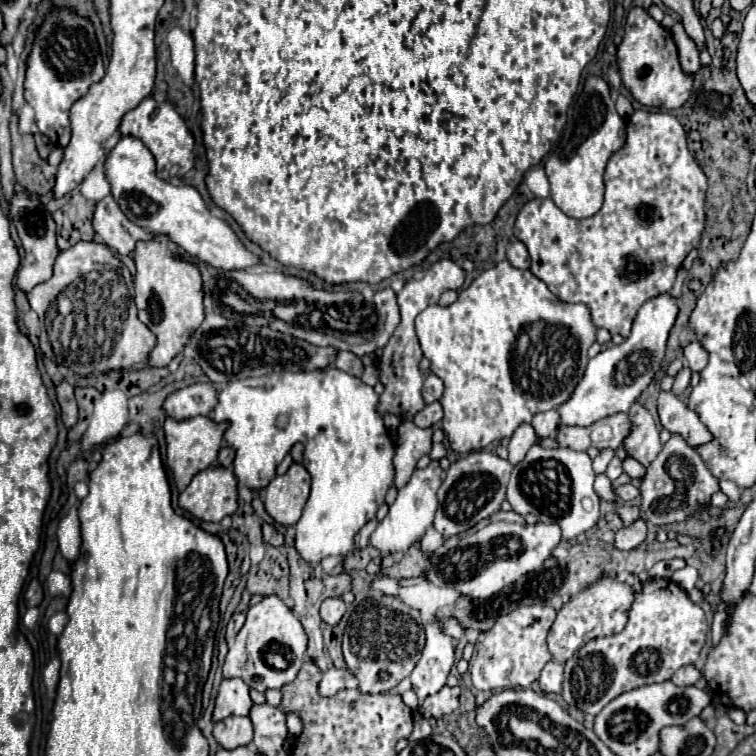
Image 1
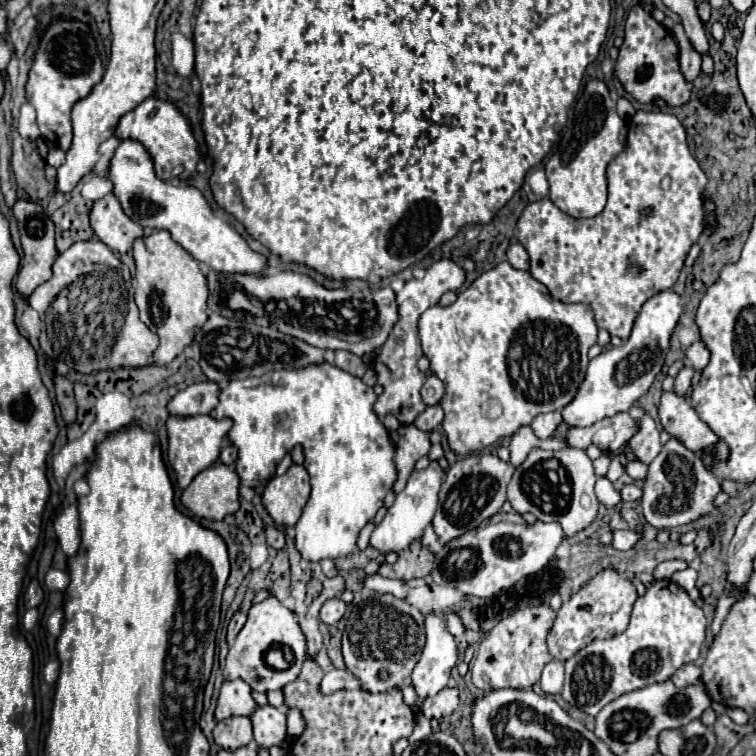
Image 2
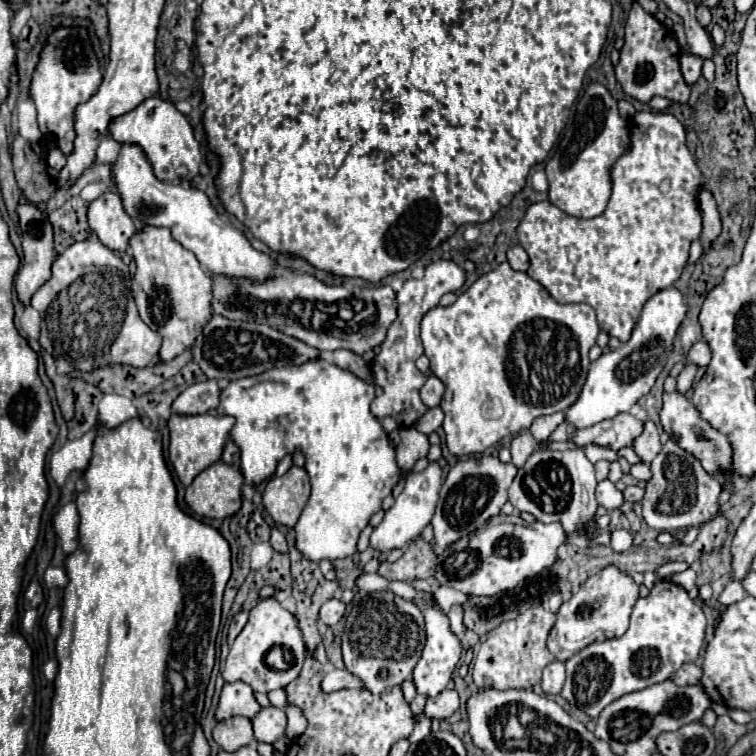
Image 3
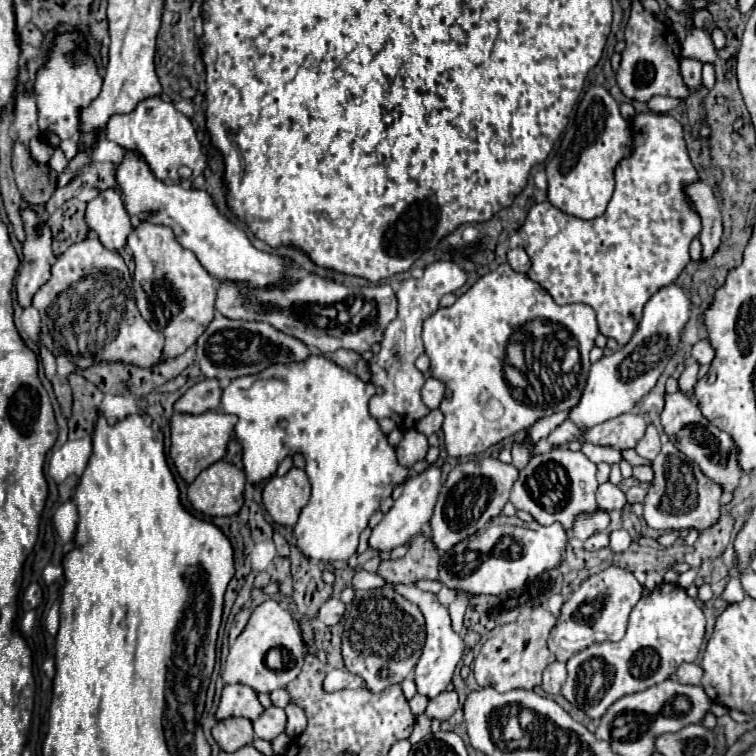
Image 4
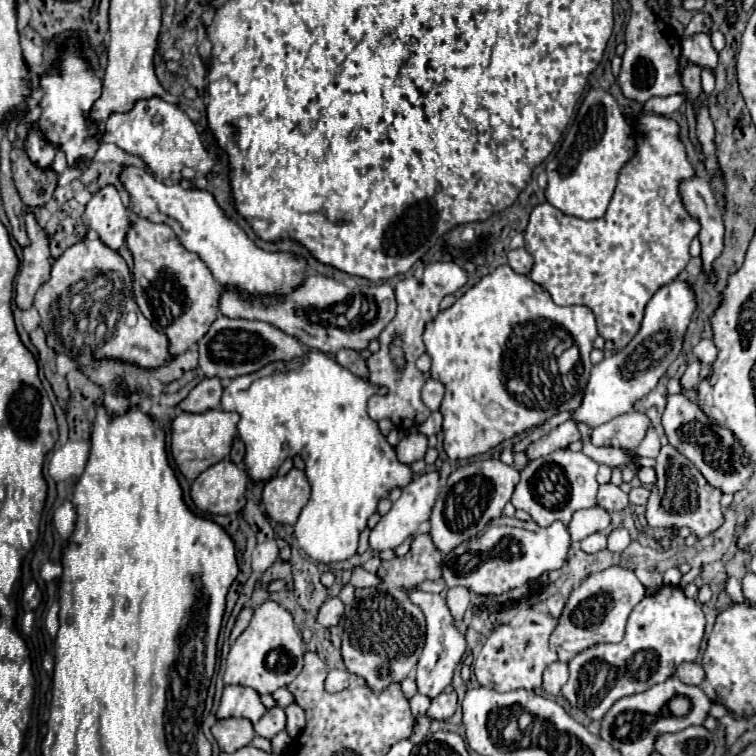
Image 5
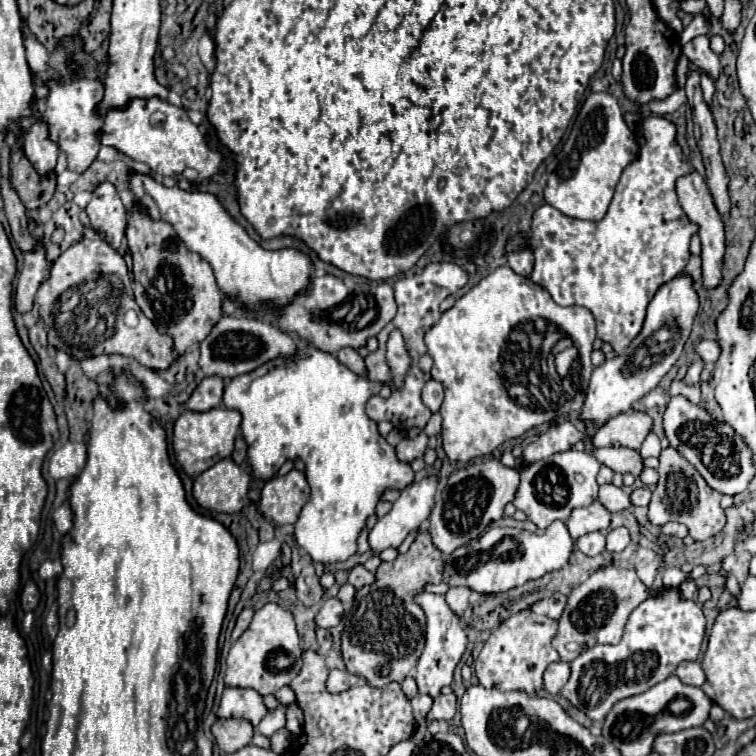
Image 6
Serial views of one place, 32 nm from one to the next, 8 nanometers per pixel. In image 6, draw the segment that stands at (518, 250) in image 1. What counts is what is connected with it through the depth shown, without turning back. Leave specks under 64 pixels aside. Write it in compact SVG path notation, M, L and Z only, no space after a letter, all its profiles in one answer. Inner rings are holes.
M518 250L518 252L512 252L508 254L508 266L520 274L520 276L530 276L532 274L532 268L534 268L534 256L530 250Z

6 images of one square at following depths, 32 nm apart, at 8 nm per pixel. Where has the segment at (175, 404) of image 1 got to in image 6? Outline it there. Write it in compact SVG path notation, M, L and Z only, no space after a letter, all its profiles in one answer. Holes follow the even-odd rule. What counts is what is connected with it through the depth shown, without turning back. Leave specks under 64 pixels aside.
M208 376L198 384L190 400L184 404L184 408L194 412L206 412L218 408L222 404L222 394L224 394L224 380L220 376Z

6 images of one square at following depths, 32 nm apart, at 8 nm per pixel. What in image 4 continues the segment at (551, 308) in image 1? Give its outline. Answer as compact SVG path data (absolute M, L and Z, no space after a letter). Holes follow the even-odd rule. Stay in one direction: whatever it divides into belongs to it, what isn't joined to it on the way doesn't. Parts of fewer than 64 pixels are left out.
M500 264L494 272L482 276L450 308L440 308L438 312L434 312L424 322L422 340L426 346L426 354L430 358L430 372L434 370L432 376L444 382L446 386L446 396L440 404L440 410L444 414L442 432L446 432L448 456L468 458L474 454L482 454L490 446L502 442L504 438L528 430L544 416L552 416L562 410L572 410L580 402L584 384L588 380L588 352L594 348L596 336L598 326L592 308L588 308L586 304L558 306L540 284L530 280L526 274L514 272L508 264ZM568 346L578 348L580 360L570 372L562 374L560 354Z

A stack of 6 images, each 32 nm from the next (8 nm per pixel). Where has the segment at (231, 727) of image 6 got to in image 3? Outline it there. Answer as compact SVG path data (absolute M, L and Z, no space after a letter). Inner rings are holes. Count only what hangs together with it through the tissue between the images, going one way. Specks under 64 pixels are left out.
M232 716L228 720L220 720L214 728L216 744L226 752L236 752L242 746L248 746L254 740L252 722L242 716Z

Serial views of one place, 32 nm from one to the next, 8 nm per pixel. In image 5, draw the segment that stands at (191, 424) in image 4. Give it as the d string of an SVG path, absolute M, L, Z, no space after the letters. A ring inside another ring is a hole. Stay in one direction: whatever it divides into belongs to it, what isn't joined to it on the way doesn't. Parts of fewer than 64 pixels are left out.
M222 408L208 410L202 414L192 414L192 412L180 412L174 422L172 422L172 456L180 468L180 472L188 478L194 480L200 472L210 468L212 464L224 460L228 452L232 450L232 440L238 432L238 422L240 416L236 412L226 412Z

